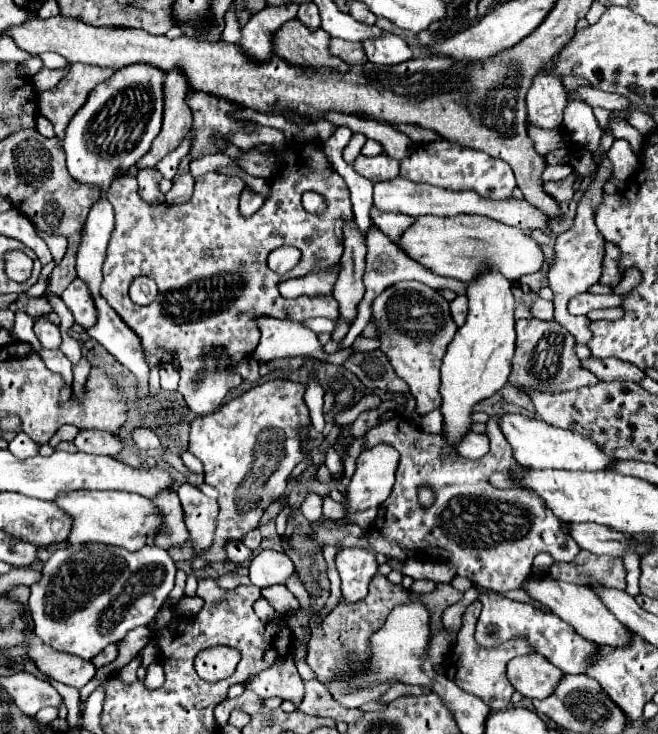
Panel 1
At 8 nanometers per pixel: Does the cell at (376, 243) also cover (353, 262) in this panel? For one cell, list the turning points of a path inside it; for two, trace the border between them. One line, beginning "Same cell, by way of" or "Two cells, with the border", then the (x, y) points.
Two cells, with the border (350, 326), (357, 318), (358, 306), (361, 304), (366, 291), (363, 281), (366, 269), (365, 238)

